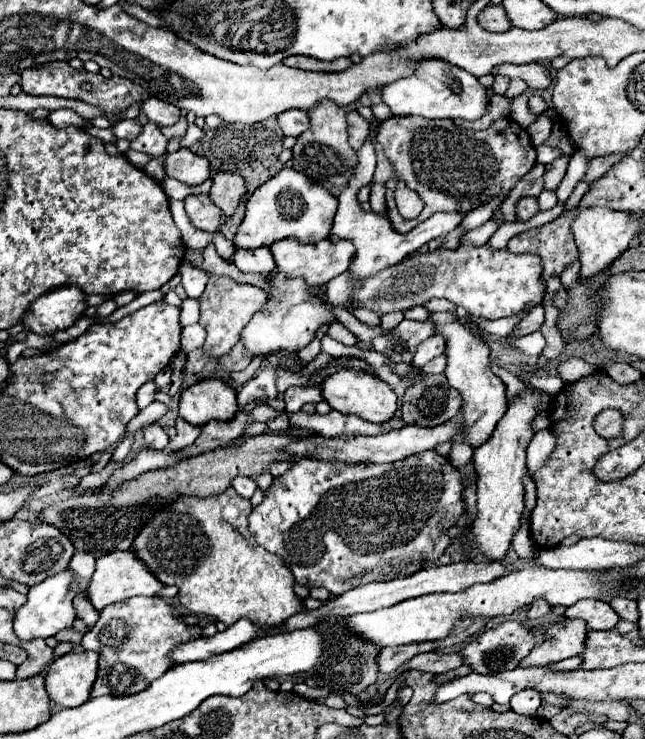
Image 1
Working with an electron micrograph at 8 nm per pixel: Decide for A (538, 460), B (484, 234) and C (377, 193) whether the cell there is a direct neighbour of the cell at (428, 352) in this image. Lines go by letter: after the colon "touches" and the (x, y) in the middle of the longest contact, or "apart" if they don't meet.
A: apart
B: apart
C: apart

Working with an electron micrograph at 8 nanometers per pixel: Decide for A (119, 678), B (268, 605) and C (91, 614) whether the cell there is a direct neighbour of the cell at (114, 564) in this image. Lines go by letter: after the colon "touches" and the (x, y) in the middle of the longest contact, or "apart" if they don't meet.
A: touches (127, 599)
B: touches (147, 566)
C: touches (91, 602)

